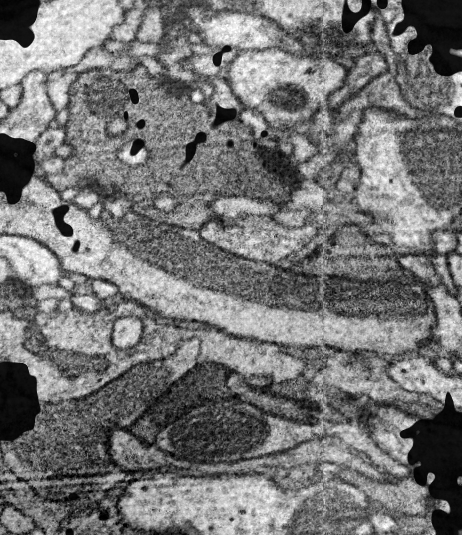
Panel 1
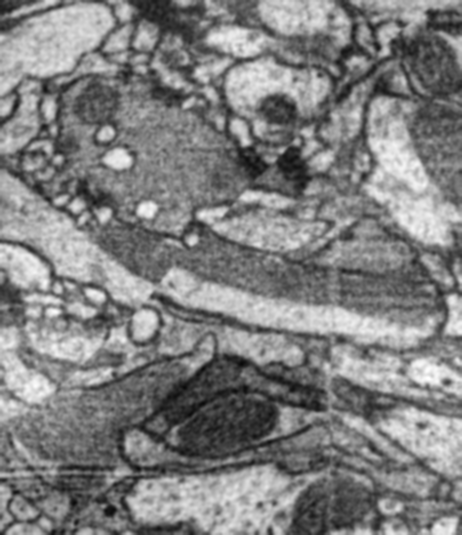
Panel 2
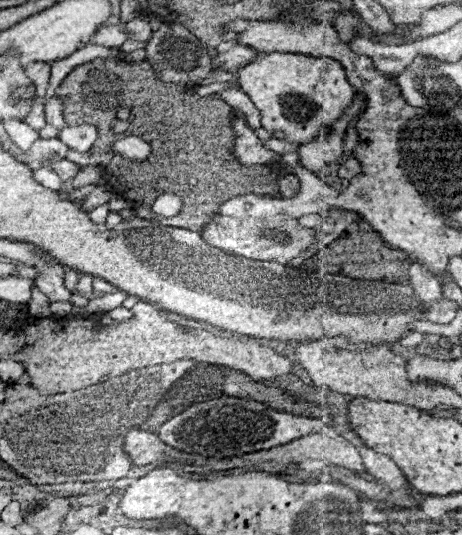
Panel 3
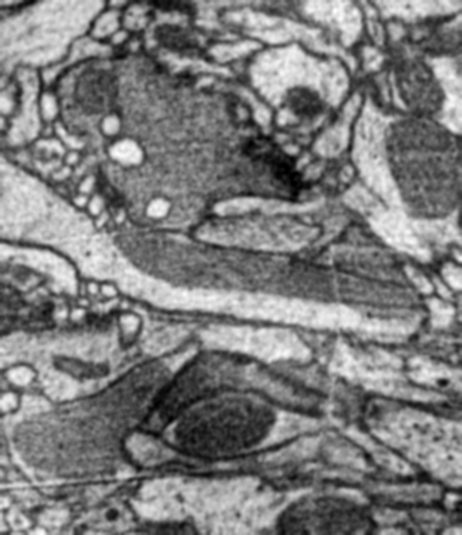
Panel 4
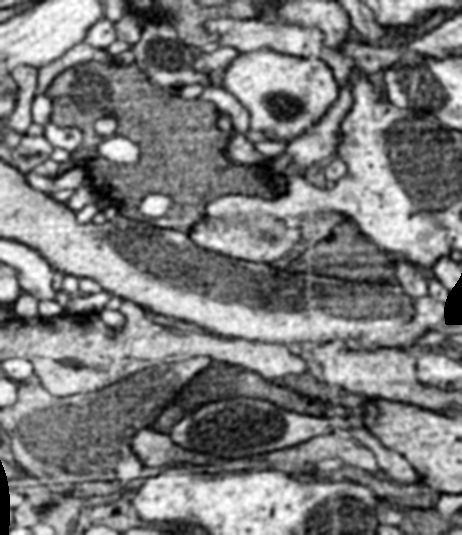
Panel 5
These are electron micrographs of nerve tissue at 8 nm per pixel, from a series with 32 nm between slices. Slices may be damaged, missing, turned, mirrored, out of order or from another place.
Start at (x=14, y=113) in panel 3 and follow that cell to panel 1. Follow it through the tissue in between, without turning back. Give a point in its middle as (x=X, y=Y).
(x=11, y=96)

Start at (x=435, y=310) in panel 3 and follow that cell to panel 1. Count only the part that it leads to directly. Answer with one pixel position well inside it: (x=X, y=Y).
(x=452, y=332)

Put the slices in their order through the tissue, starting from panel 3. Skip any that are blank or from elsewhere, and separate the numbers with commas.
3, 5, 4, 2, 1

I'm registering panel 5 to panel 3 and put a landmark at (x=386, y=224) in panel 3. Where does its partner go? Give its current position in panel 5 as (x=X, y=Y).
(x=373, y=225)

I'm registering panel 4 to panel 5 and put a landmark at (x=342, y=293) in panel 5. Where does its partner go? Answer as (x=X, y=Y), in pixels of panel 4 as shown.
(x=361, y=288)

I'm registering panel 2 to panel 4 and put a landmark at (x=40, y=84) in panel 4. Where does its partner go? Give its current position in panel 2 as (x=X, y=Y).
(x=43, y=93)

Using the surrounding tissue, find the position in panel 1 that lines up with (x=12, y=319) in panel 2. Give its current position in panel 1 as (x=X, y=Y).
(x=23, y=314)

